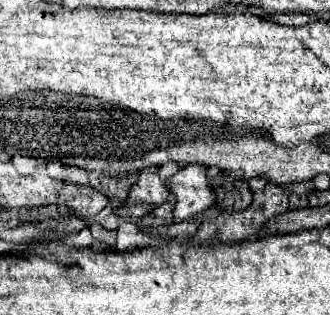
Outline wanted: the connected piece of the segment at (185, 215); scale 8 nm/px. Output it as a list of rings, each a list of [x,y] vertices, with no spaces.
[[[184,165],[166,183],[176,195],[174,217],[180,221],[190,219],[192,215],[202,213],[216,203],[216,193],[208,185],[206,165]]]

